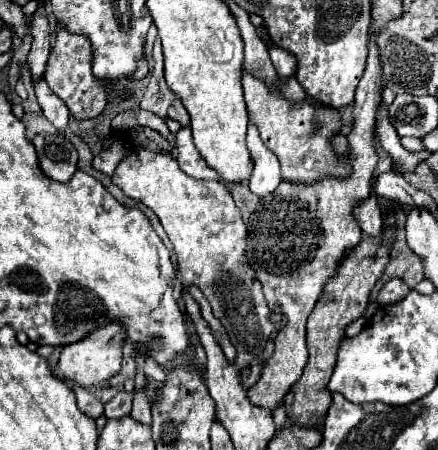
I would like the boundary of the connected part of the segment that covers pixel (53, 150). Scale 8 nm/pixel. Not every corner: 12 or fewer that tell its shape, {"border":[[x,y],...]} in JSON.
{"border":[[37,133],[33,145],[47,177],[67,183],[77,151],[63,135]]}

